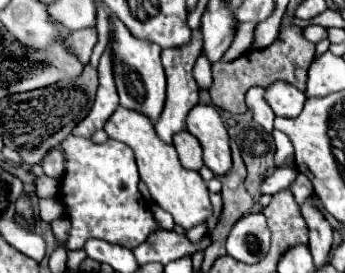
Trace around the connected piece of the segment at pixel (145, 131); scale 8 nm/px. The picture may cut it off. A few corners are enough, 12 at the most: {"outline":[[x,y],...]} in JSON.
{"outline":[[116,108],[104,132],[132,148],[152,200],[184,230],[212,216],[198,172],[144,114]]}

